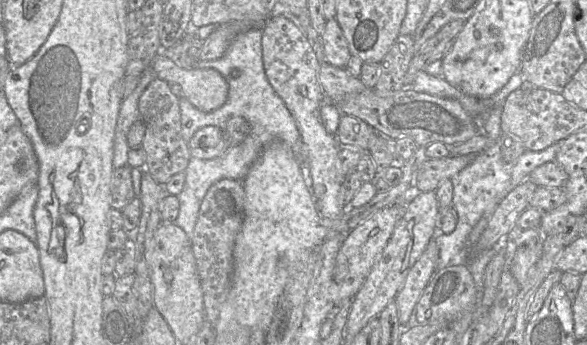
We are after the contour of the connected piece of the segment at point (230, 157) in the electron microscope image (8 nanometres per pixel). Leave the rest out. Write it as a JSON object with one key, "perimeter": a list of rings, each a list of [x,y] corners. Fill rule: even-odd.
{"perimeter":[[[260,27],[251,28],[238,35],[221,58],[210,61],[188,57],[187,50],[189,43],[188,40],[184,39],[185,37],[174,44],[174,48],[168,49],[168,58],[178,66],[186,69],[215,69],[223,75],[228,83],[228,97],[226,102],[212,112],[200,111],[183,95],[179,98],[181,135],[184,141],[190,140],[196,131],[208,125],[217,126],[224,132],[227,121],[231,117],[243,117],[251,126],[250,133],[241,143],[234,146],[227,146],[224,153],[219,157],[199,159],[190,156],[188,165],[184,171],[186,176],[185,183],[182,191],[177,195],[179,200],[178,217],[173,223],[182,228],[191,240],[202,200],[210,186],[224,178],[242,181],[251,165],[256,161],[263,149],[272,141],[280,140],[292,149],[301,164],[306,184],[309,188],[311,188],[311,178],[296,121],[266,77],[262,58],[262,32]],[[233,69],[240,71],[238,77],[231,76]]]}

